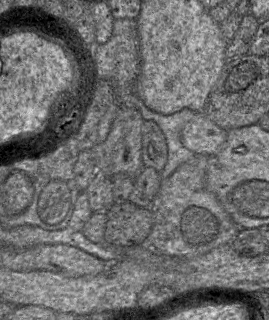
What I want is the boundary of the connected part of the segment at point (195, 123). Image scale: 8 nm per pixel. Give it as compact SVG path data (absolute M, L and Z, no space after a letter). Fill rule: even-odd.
M197 113L183 128L182 144L200 155L215 155L224 146L227 130L219 127L205 114Z

